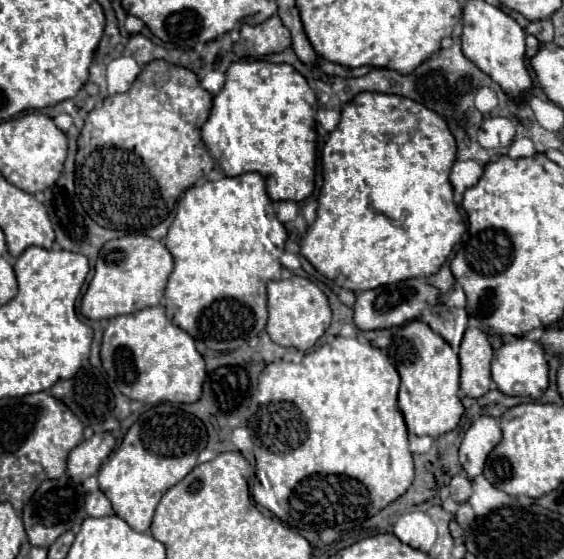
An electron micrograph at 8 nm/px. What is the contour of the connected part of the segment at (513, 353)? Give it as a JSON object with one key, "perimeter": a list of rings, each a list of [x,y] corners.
{"perimeter":[[[516,338],[512,342],[504,342],[494,352],[491,375],[496,382],[496,388],[508,396],[540,398],[548,388],[548,362],[544,356],[544,348],[530,338]]]}

